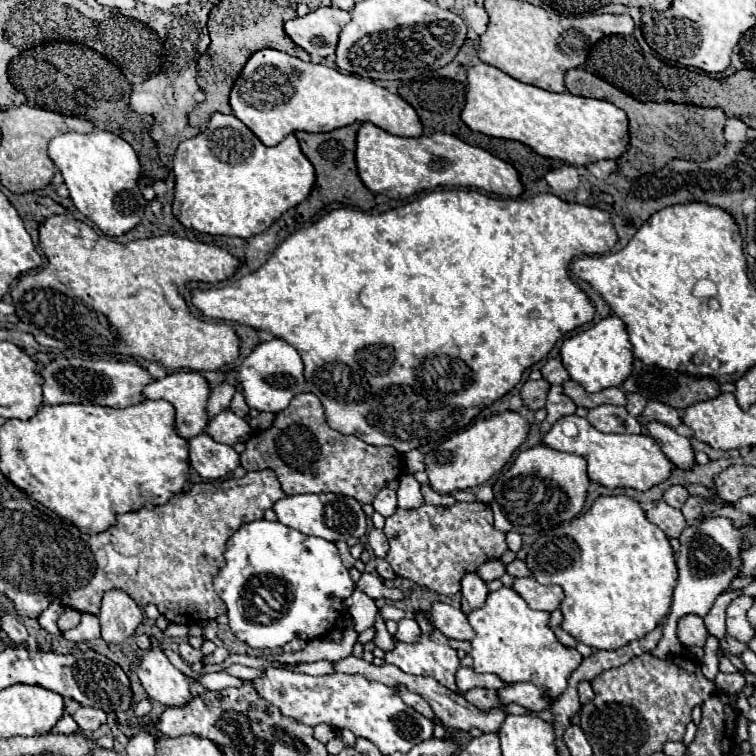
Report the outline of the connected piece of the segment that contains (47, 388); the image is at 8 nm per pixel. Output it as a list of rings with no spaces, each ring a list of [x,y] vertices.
[[[56,358],[44,368],[38,368],[42,376],[42,402],[46,406],[58,404],[100,404],[110,408],[126,408],[144,400],[142,390],[154,378],[134,362],[110,362],[110,360],[82,360],[82,358]]]

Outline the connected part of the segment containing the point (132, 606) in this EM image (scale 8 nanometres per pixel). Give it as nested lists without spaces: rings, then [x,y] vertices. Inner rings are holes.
[[[110,590],[102,598],[100,608],[100,630],[102,640],[108,644],[120,644],[130,638],[142,622],[142,610],[122,590]]]

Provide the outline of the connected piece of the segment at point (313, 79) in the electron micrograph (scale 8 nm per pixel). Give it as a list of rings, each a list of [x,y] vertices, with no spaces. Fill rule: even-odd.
[[[258,50],[252,54],[252,58],[246,62],[244,70],[240,72],[238,80],[234,82],[232,94],[230,94],[230,106],[234,114],[262,140],[266,146],[276,146],[282,142],[284,136],[304,130],[304,132],[332,132],[336,128],[348,126],[352,122],[372,122],[378,128],[394,134],[394,136],[414,136],[418,138],[422,134],[422,124],[416,114],[416,110],[404,102],[398,94],[388,92],[382,86],[376,86],[374,80],[352,73],[338,72],[334,68],[302,62],[300,58],[294,58],[280,50]]]

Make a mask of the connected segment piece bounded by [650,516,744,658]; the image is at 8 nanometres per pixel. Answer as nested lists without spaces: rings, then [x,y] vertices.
[[[712,516],[712,518],[700,518],[698,524],[690,524],[680,534],[680,550],[676,554],[676,566],[678,566],[678,580],[672,592],[672,606],[664,624],[664,636],[656,644],[654,650],[650,650],[656,658],[676,658],[676,654],[682,652],[682,644],[676,638],[676,622],[678,618],[686,614],[706,616],[716,600],[718,594],[728,590],[730,582],[740,574],[740,552],[744,548],[744,538],[738,526],[732,526],[728,518],[724,516]]]

